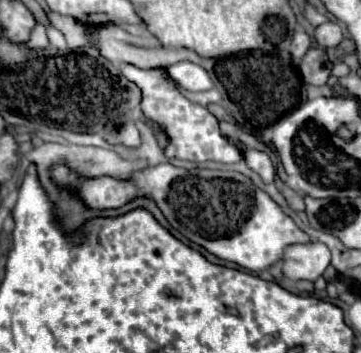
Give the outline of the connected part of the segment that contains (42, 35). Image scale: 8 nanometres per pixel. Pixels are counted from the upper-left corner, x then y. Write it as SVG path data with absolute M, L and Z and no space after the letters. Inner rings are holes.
M37 22L37 24L35 24L35 46L31 46L31 48L43 50L43 48L47 48L47 46L49 46L49 40L47 40L47 28L45 28L45 24Z

